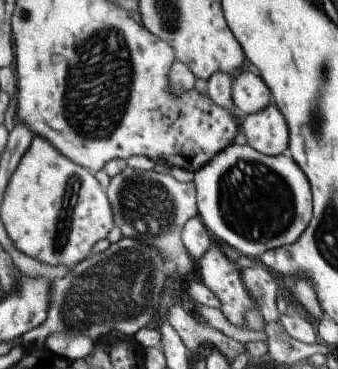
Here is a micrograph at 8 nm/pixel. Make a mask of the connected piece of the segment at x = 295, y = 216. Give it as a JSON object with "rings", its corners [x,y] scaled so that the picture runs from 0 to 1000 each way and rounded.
{"rings":[[[675,393],[568,466],[583,585],[630,650],[749,705],[799,675],[861,664],[923,585],[917,507],[849,423],[781,423],[740,398]]]}

